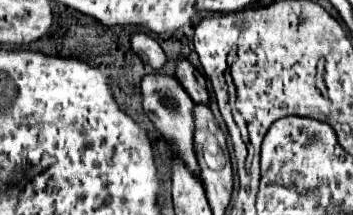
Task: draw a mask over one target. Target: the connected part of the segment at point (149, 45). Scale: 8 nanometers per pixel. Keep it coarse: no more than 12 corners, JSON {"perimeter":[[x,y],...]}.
{"perimeter":[[145,31],[131,35],[131,49],[161,71],[167,55]]}

